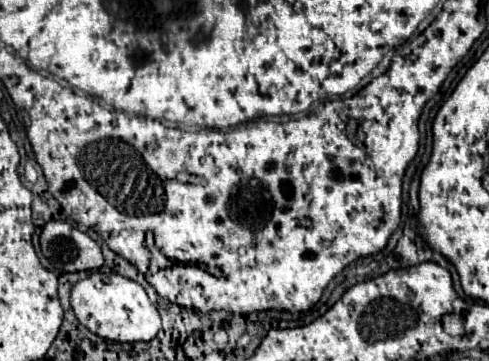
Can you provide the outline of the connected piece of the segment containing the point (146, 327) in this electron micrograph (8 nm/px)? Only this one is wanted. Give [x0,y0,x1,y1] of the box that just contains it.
[70,273,160,343]

